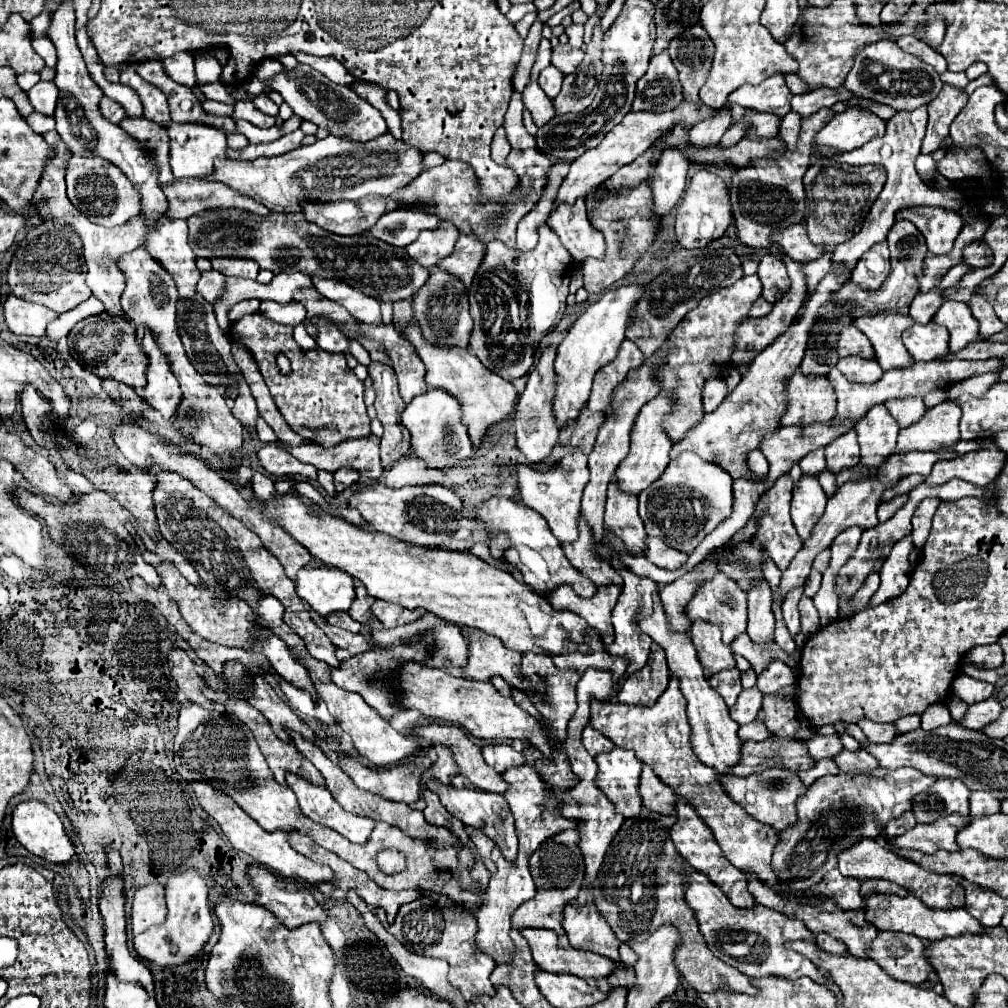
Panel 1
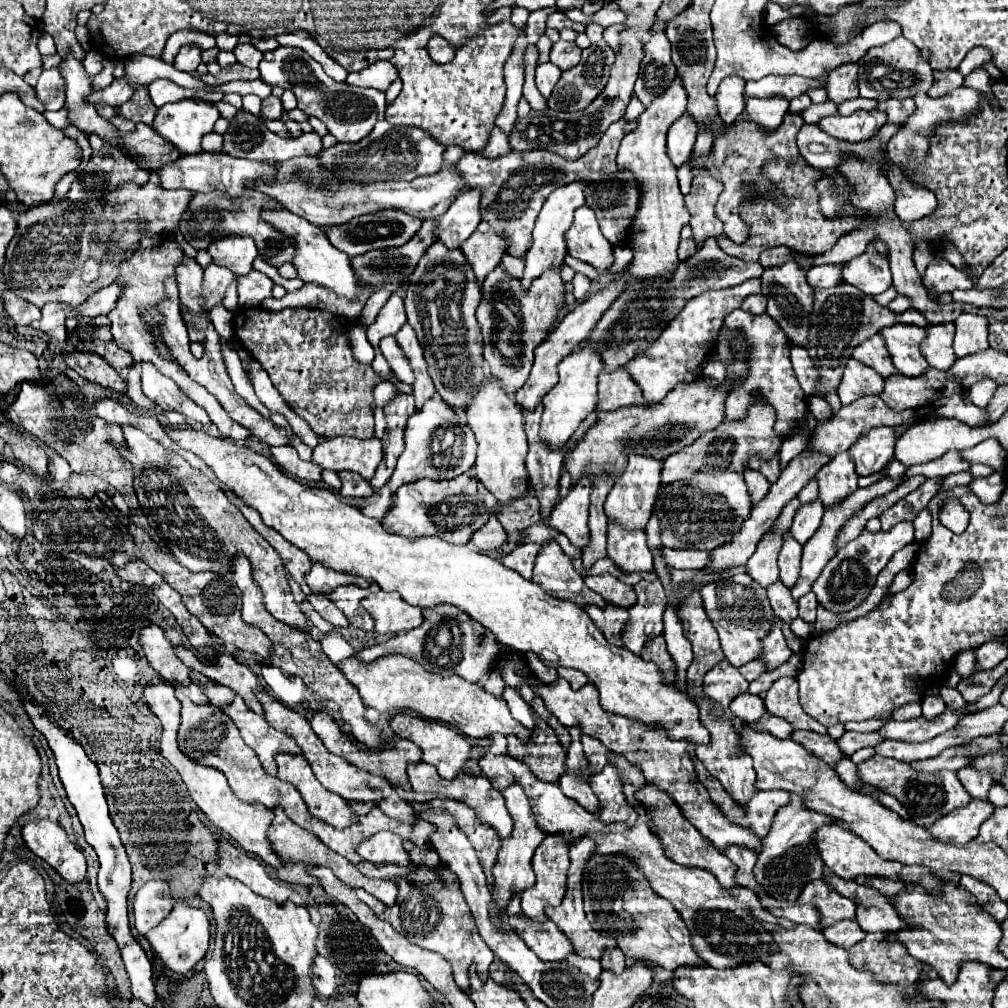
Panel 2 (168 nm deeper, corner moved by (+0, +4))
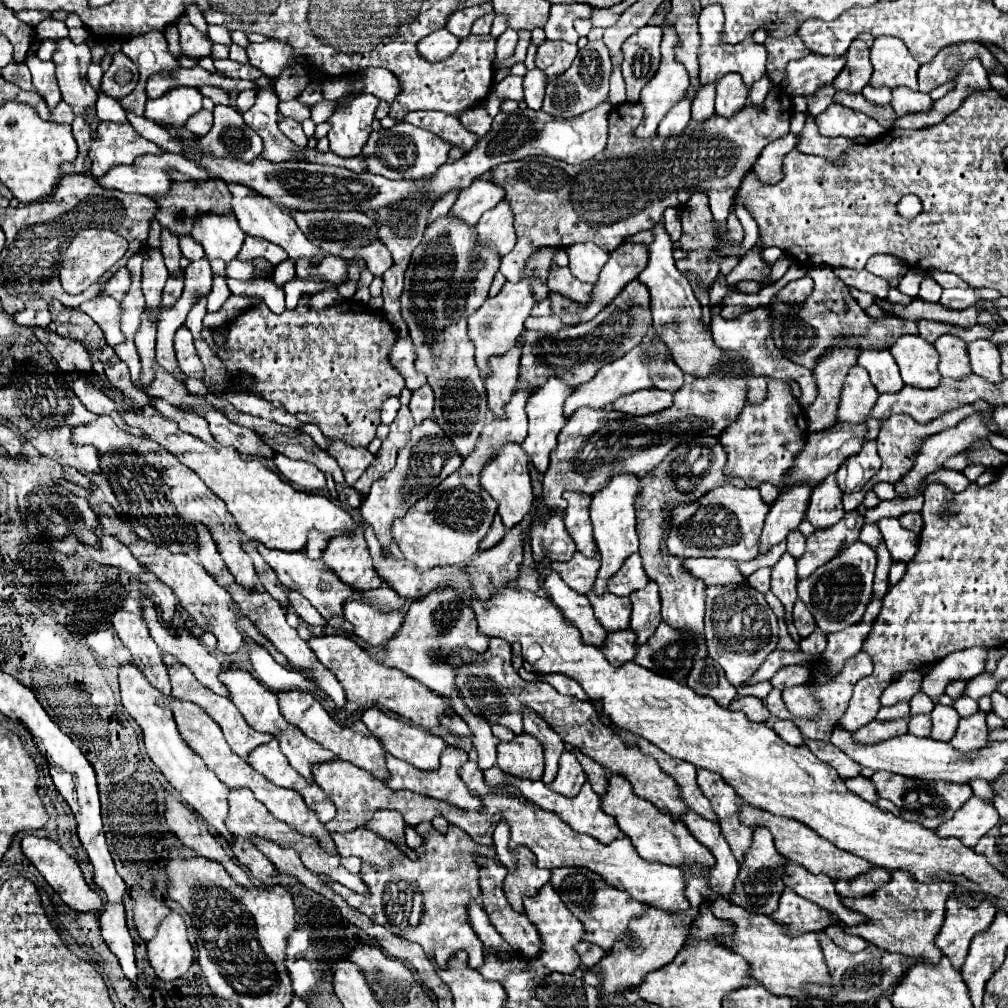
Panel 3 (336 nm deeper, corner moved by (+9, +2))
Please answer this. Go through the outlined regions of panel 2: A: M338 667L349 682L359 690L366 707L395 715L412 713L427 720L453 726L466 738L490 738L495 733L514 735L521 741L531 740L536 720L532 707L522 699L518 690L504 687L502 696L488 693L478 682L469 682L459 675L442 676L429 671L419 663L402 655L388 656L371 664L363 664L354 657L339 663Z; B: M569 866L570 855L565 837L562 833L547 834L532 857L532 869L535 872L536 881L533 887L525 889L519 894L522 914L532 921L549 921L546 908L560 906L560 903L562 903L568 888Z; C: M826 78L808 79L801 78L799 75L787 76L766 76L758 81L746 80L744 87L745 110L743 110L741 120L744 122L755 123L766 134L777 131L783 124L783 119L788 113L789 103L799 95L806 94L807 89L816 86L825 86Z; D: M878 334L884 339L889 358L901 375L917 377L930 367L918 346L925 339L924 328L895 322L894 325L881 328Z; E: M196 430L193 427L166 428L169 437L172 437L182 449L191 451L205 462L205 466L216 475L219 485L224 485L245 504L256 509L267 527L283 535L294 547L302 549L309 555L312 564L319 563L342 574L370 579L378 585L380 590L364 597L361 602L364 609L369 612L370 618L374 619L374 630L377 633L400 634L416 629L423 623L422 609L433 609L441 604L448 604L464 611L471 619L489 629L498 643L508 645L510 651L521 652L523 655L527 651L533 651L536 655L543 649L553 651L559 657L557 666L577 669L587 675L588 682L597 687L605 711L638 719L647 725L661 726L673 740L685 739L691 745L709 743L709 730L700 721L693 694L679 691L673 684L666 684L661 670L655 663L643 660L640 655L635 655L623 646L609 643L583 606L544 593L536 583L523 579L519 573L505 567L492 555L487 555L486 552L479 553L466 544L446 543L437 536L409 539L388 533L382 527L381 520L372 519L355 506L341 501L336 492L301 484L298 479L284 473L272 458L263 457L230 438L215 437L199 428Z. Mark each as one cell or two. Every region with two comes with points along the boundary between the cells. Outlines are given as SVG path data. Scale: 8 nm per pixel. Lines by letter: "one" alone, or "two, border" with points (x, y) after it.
A: two, border (503, 696), (510, 714), (531, 730)
B: one
C: two, border (746, 100), (750, 97), (769, 98), (780, 96), (789, 101)
D: one
E: two, border (380, 590), (395, 591), (410, 605), (417, 606), (421, 610)

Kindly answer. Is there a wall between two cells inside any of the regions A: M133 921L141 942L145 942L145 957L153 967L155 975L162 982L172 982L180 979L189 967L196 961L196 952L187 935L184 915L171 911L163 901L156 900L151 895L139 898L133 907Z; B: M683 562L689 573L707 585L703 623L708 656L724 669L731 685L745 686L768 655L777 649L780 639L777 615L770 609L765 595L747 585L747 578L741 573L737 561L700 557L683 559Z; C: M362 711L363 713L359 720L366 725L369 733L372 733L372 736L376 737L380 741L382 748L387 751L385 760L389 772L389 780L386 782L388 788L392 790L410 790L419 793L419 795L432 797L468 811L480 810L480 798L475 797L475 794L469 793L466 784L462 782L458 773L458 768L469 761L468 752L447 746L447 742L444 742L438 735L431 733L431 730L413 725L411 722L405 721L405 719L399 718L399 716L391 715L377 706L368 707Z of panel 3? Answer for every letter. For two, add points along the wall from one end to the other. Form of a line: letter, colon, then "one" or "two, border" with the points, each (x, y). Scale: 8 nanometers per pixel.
A: two, border (171, 912), (159, 923), (154, 936), (145, 943)
B: two, border (745, 582), (726, 584), (707, 586)
C: two, border (447, 746), (440, 753), (436, 767), (427, 770), (417, 768), (387, 753)

